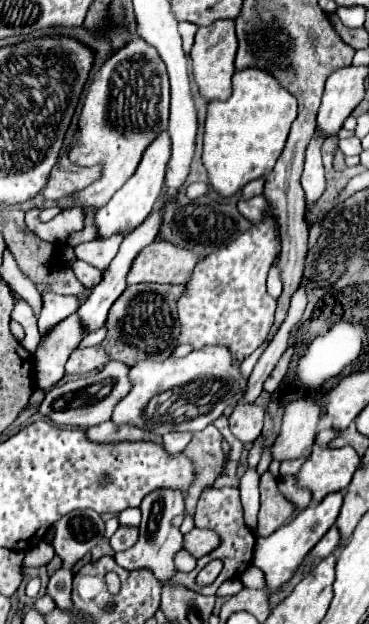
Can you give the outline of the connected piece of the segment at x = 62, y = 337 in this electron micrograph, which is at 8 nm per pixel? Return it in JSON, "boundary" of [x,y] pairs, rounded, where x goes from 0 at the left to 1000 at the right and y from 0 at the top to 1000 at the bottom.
{"boundary":[[[190,503],[108,542],[108,551],[92,564],[103,622],[136,625],[136,619],[146,619],[173,603],[173,583],[211,558],[228,535],[233,526],[211,503]]]}

